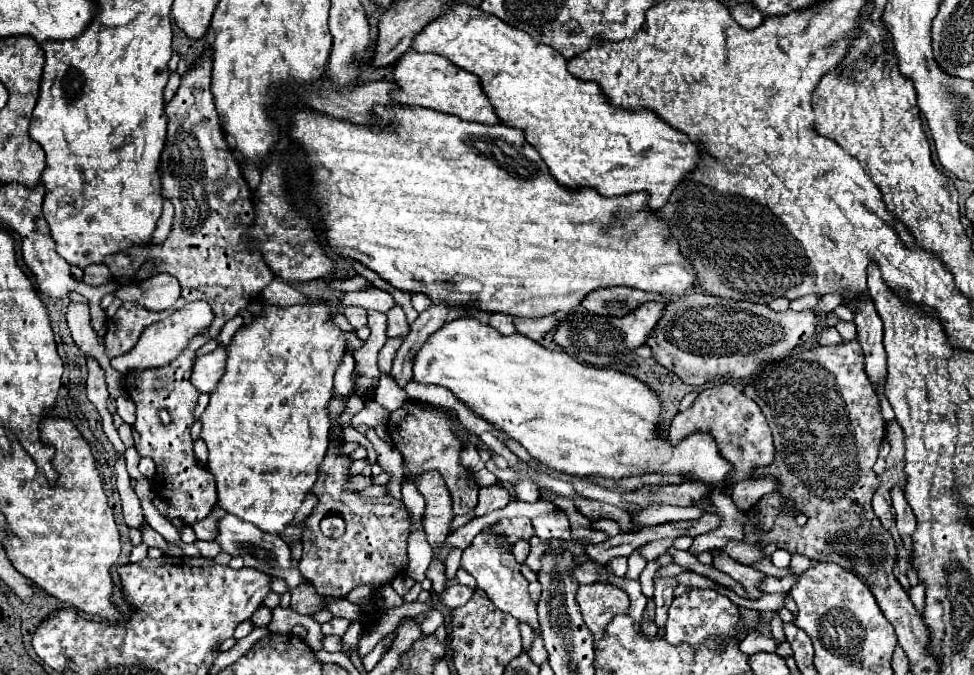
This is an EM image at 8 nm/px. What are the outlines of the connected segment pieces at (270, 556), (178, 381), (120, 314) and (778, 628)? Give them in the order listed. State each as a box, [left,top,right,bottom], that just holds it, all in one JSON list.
[[214,514,304,588],[126,338,216,524],[104,302,170,358],[769,610,786,643]]

